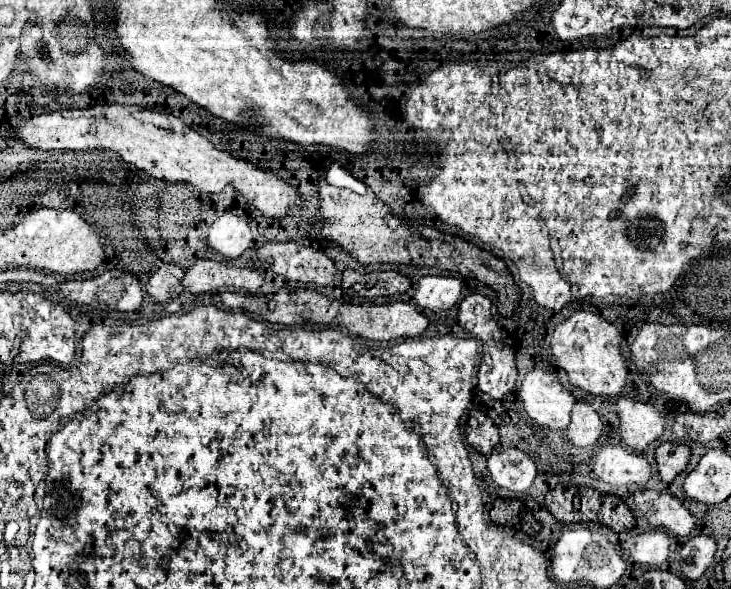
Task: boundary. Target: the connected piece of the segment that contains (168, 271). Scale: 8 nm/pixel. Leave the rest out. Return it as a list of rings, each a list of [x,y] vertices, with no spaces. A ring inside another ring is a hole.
[[[165,264],[161,266],[149,280],[147,284],[147,292],[153,300],[159,300],[159,302],[165,302],[165,300],[171,300],[171,298],[177,298],[181,292],[183,292],[183,286],[181,286],[181,280],[183,280],[185,272],[179,268],[179,266],[173,266],[173,264]]]

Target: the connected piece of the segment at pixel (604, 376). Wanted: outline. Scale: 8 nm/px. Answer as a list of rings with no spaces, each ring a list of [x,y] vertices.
[[[581,310],[561,322],[553,332],[551,348],[557,366],[567,372],[569,382],[589,394],[617,396],[627,382],[629,366],[621,352],[621,334],[611,322],[593,312]]]

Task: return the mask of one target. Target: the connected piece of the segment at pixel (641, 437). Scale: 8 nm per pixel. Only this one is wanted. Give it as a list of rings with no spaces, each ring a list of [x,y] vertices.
[[[621,398],[617,414],[621,420],[621,438],[633,450],[645,450],[665,432],[665,418],[651,404]]]

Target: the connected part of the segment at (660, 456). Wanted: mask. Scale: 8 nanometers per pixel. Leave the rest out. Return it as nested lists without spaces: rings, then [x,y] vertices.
[[[663,442],[657,452],[657,468],[659,468],[659,478],[665,482],[671,482],[677,474],[681,474],[691,458],[691,448],[687,444],[671,444]]]

